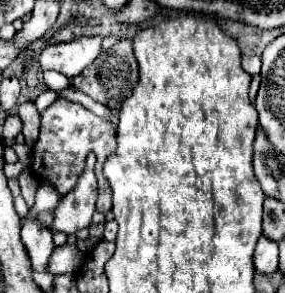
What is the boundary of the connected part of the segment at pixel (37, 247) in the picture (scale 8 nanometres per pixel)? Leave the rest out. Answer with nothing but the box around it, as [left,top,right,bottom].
[21,217,55,271]

